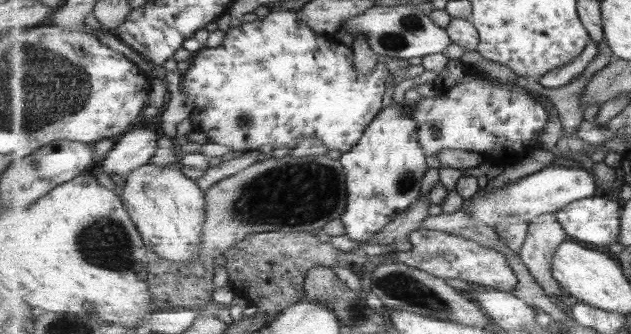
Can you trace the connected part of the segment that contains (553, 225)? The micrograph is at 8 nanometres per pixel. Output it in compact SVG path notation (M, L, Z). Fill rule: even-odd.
M556 213L541 215L529 223L529 231L520 256L531 275L546 291L546 295L561 304L565 290L553 275L553 254L569 239Z

